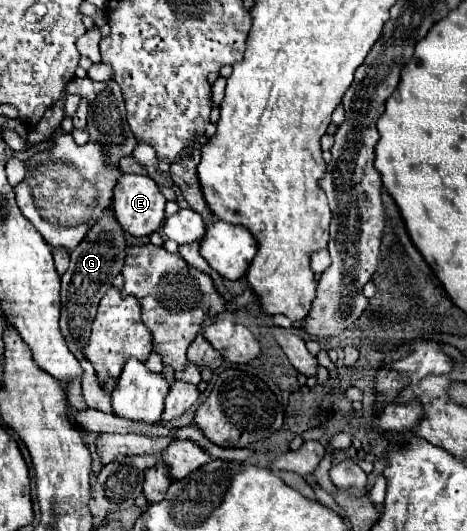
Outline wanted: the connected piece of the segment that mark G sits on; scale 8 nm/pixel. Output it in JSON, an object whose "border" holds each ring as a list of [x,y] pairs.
{"border":[[[106,208],[102,216],[90,226],[90,232],[84,236],[84,240],[70,252],[70,268],[62,276],[60,330],[68,342],[70,352],[74,352],[78,360],[84,358],[84,348],[90,340],[90,326],[94,322],[98,302],[112,286],[114,276],[122,270],[124,256],[126,256],[124,228],[116,220],[112,208]]]}

